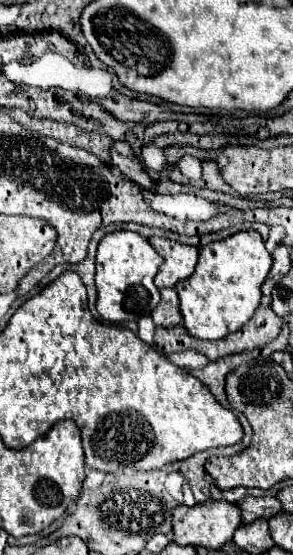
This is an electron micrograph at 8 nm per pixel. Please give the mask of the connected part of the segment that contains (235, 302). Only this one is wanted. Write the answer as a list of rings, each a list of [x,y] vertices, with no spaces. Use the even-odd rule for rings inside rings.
[[[256,230],[238,232],[200,248],[194,274],[176,286],[186,330],[202,340],[220,340],[240,330],[260,306],[262,284],[270,268],[272,256]]]

